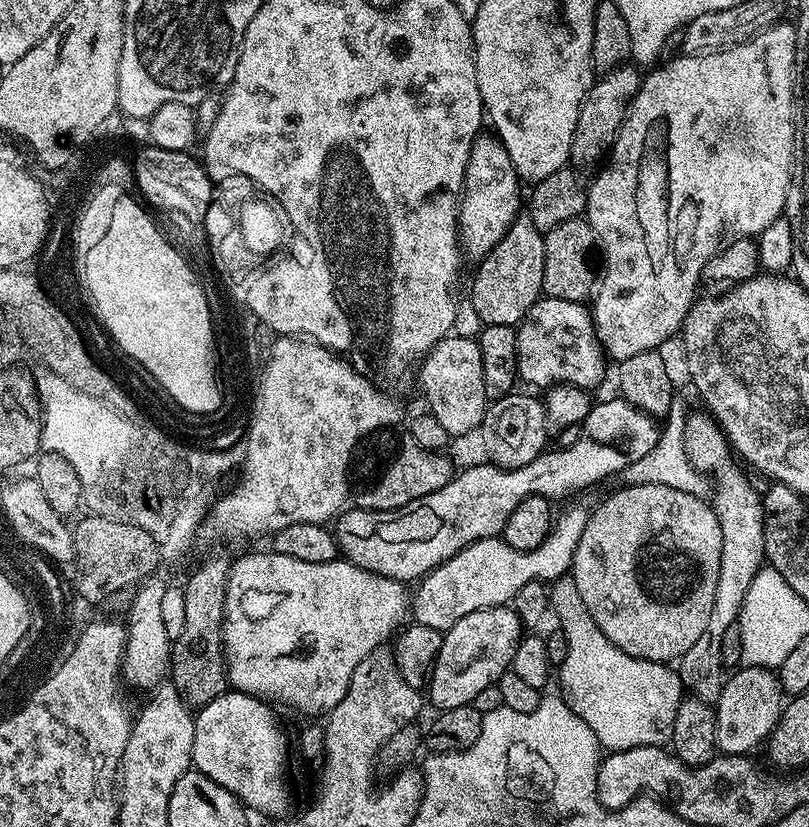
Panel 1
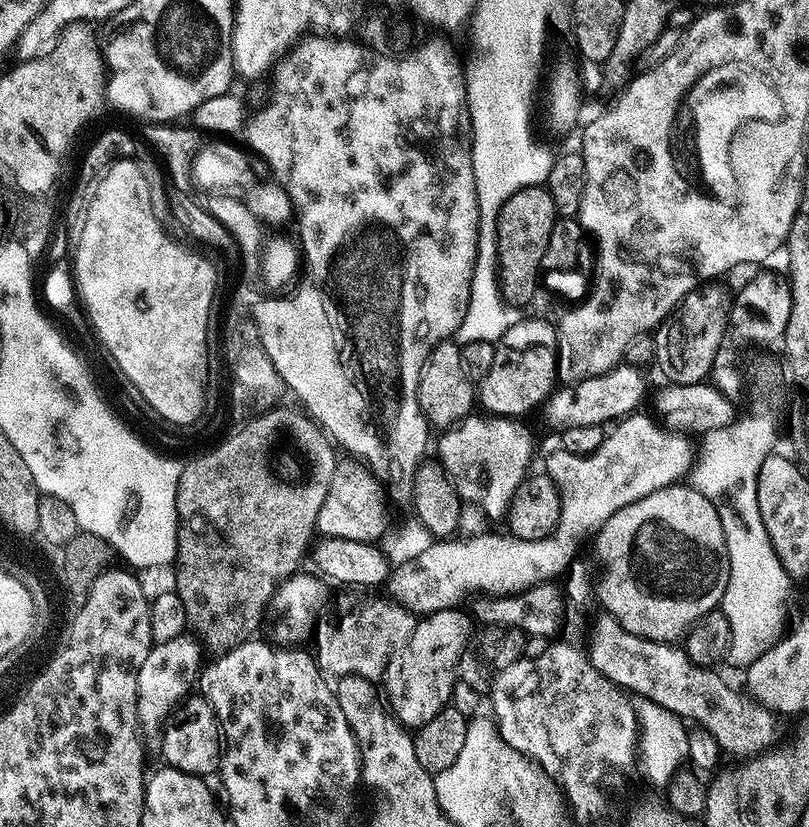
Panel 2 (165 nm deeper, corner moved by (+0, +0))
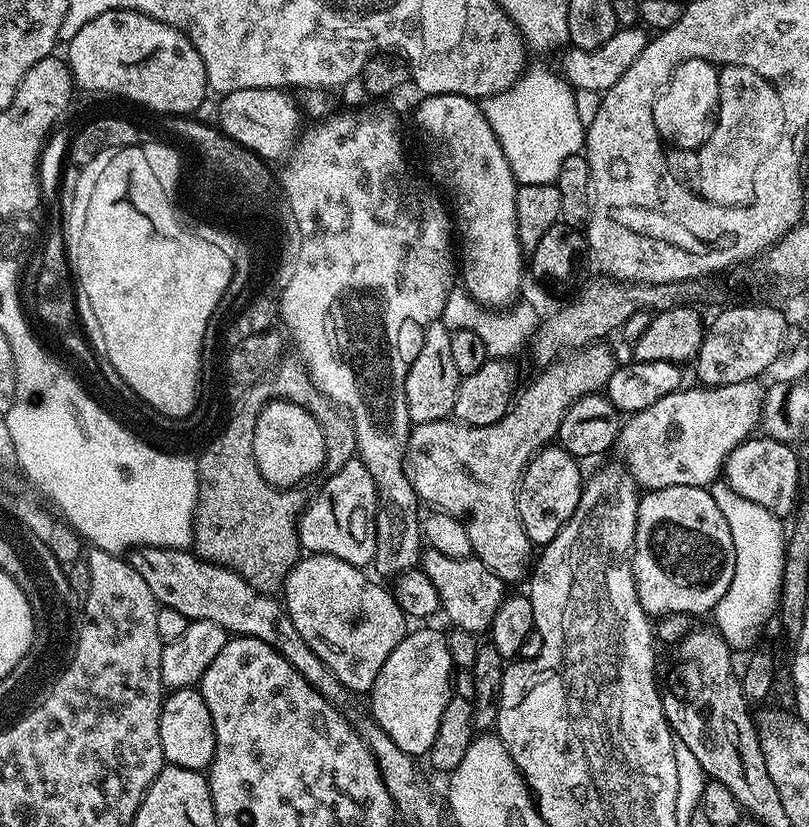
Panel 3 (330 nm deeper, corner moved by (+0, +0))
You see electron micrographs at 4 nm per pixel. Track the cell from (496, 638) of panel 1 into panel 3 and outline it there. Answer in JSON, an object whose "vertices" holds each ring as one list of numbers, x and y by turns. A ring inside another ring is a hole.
{"vertices":[[428,626,417,627,420,628,417,632,409,631,398,642,370,693,370,715,413,758,427,757,430,746,434,746,434,734,438,734,438,722,442,722,442,710,446,710,454,695,454,665,446,635,436,628,424,627]]}

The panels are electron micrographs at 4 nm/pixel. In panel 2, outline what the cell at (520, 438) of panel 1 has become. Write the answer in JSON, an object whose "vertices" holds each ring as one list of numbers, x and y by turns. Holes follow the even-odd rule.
{"vertices":[[621,362,606,374,577,379,569,388,557,387,542,405,545,422,562,433,570,426,608,426,619,421,633,413,644,398,644,376,640,372,639,367]]}

